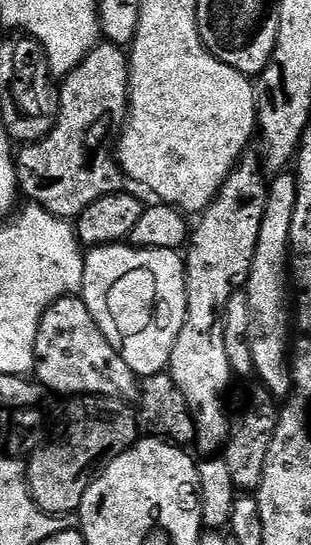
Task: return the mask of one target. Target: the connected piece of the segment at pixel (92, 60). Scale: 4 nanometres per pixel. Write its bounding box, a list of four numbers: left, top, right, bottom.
[17,43,131,219]

